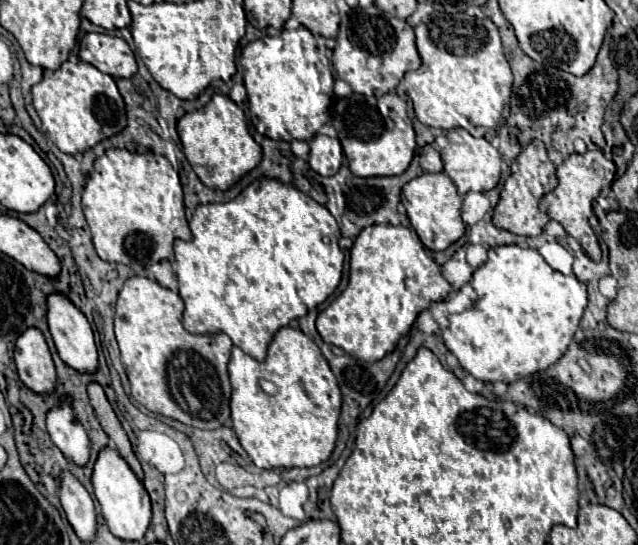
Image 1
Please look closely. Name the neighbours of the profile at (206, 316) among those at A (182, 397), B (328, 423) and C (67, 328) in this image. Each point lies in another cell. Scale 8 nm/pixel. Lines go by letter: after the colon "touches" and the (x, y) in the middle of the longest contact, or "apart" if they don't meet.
A: touches (200, 334)
B: touches (267, 347)
C: apart

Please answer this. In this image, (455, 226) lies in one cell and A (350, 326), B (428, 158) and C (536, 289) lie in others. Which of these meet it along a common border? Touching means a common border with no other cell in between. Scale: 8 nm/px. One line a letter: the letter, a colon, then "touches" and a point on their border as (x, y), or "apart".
A: touches (419, 238)
B: touches (432, 172)
C: apart

